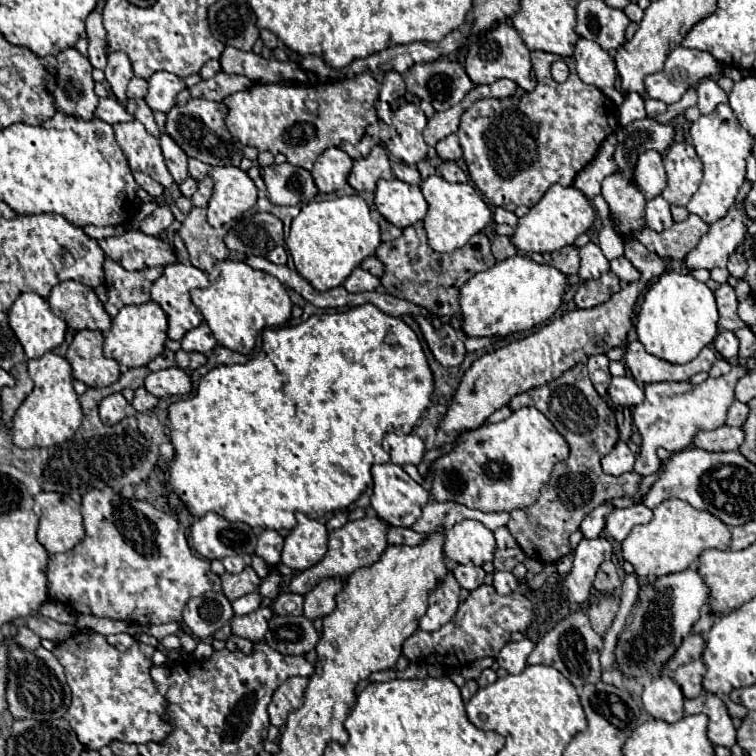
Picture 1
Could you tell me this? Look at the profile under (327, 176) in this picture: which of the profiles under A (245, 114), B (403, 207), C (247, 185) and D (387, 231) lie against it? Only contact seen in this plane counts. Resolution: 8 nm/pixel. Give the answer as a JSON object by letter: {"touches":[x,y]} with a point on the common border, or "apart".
{"A":{"touches":[322,152]},"B":"apart","C":"apart","D":"apart"}

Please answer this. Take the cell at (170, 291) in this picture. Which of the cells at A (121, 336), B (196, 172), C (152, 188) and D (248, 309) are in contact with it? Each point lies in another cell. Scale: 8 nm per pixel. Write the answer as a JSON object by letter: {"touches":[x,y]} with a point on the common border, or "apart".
{"A":{"touches":[164,314]},"B":"apart","C":"apart","D":{"touches":[194,303]}}

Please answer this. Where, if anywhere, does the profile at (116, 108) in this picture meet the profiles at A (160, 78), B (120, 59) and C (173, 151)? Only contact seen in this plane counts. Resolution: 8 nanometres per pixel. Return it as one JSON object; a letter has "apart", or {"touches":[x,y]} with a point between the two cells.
{"A":"apart","B":{"touches":[117,100]},"C":"apart"}

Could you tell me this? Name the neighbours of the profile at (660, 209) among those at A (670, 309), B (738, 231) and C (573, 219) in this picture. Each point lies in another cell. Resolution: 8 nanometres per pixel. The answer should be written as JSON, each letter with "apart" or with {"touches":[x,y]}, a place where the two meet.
{"A":"apart","B":"apart","C":"apart"}

